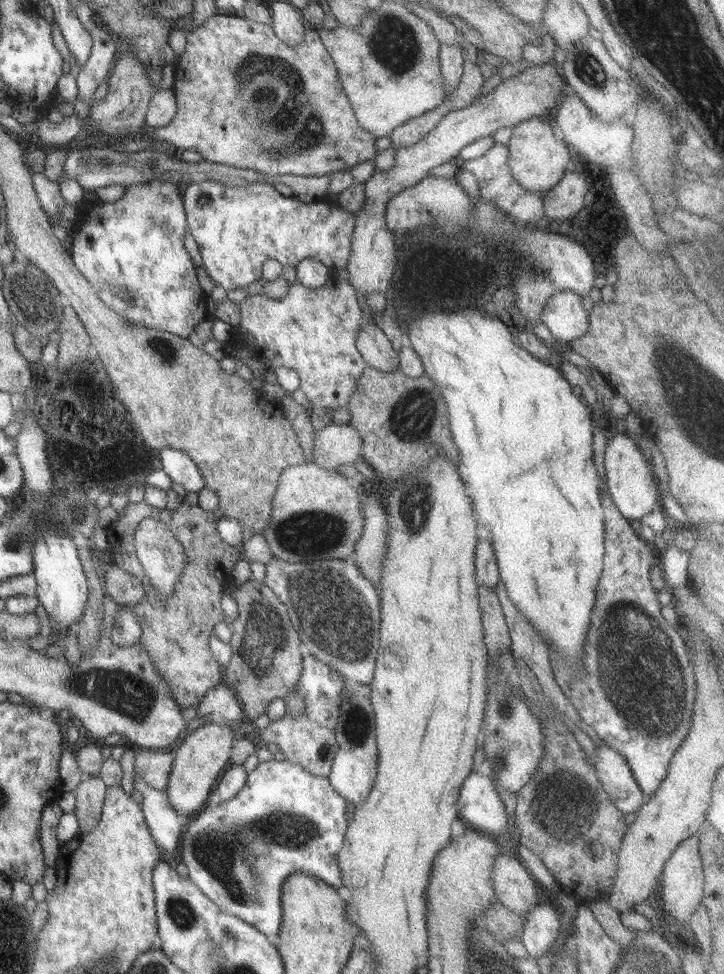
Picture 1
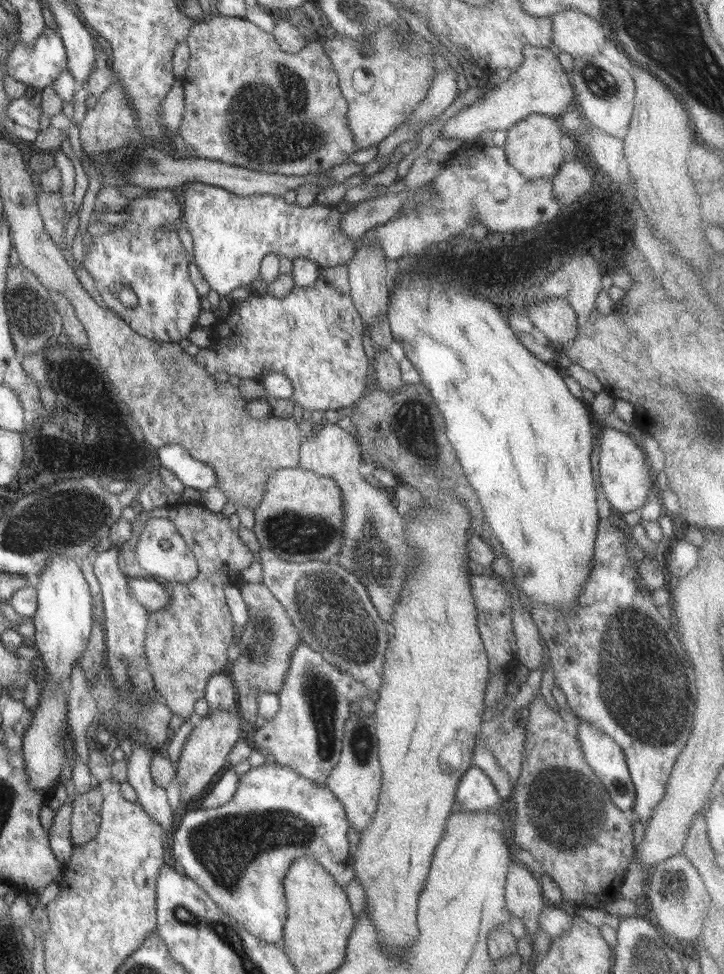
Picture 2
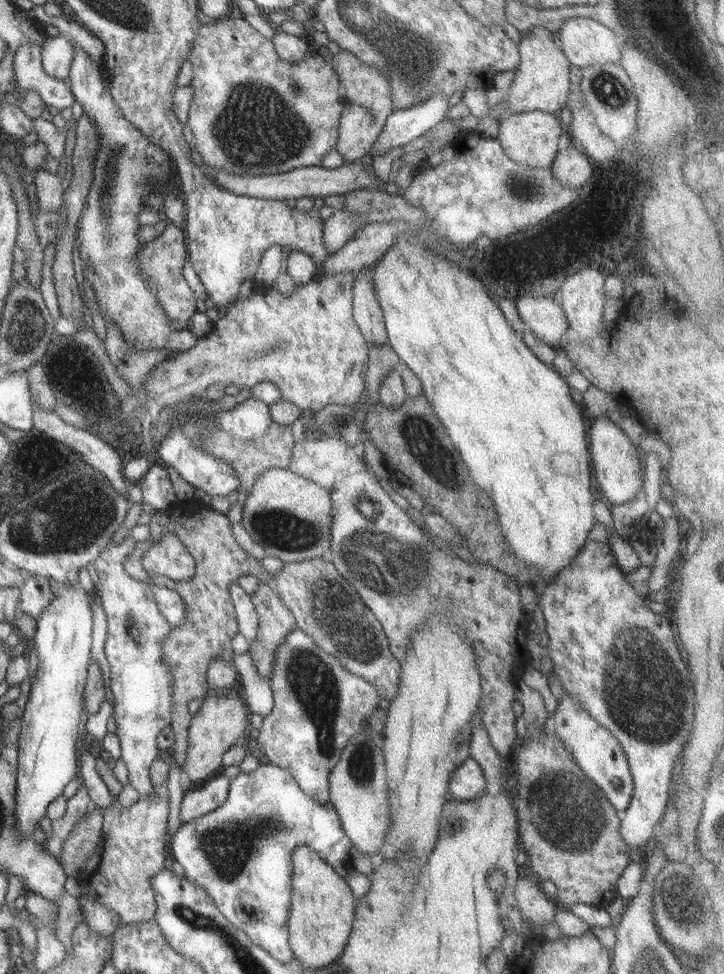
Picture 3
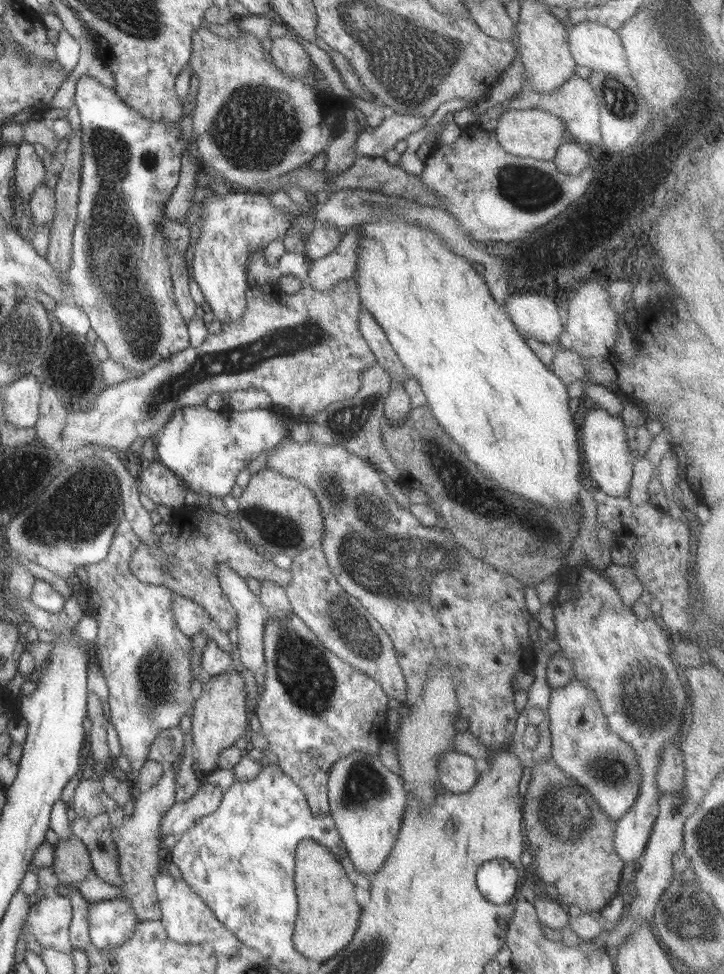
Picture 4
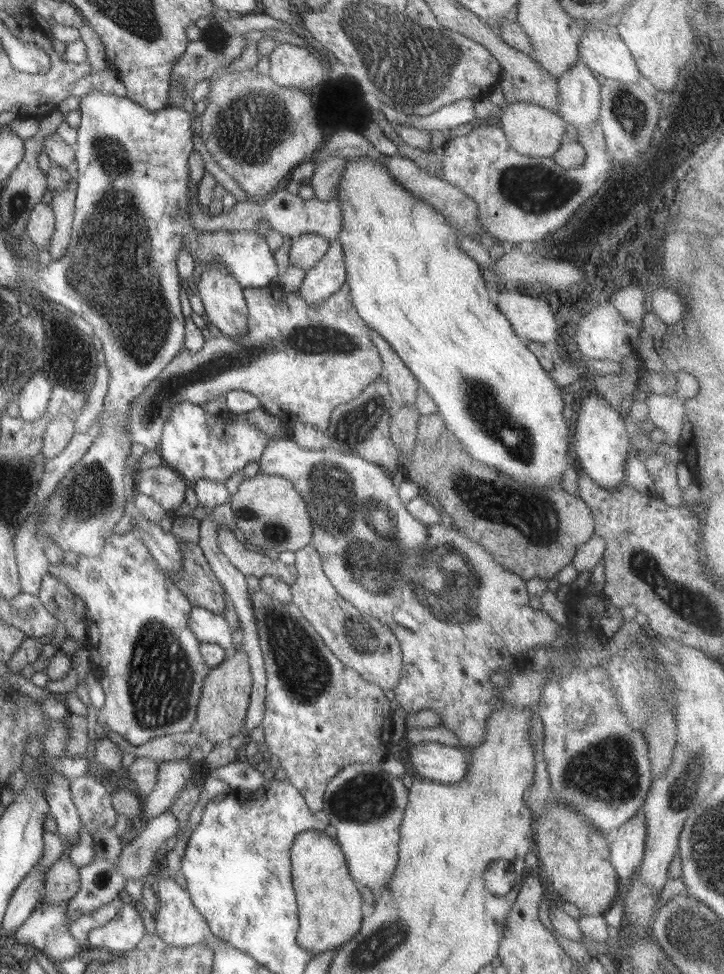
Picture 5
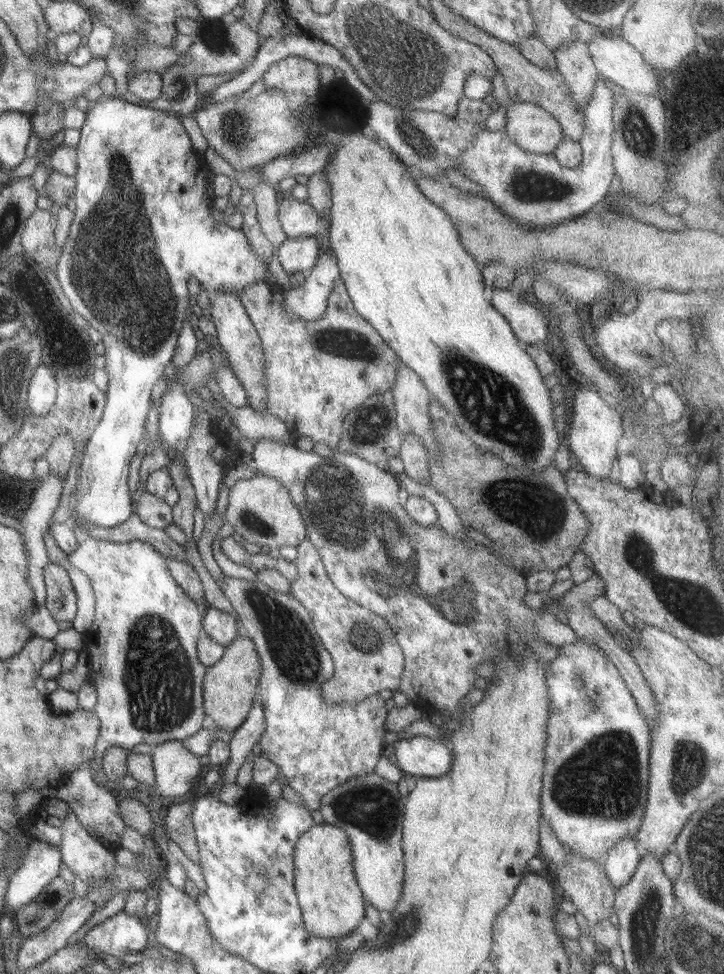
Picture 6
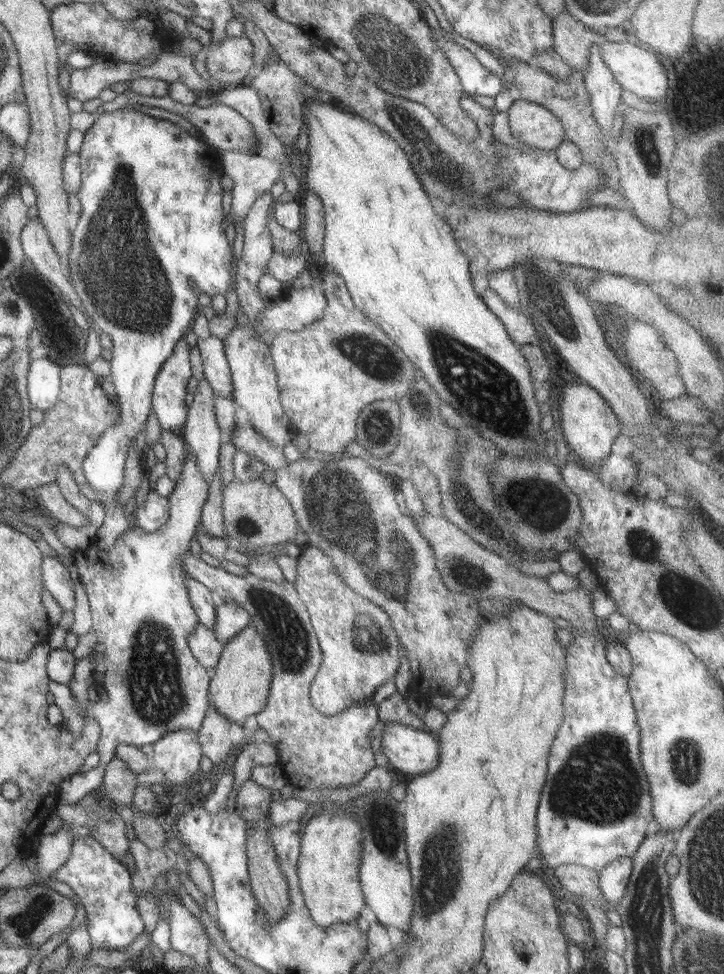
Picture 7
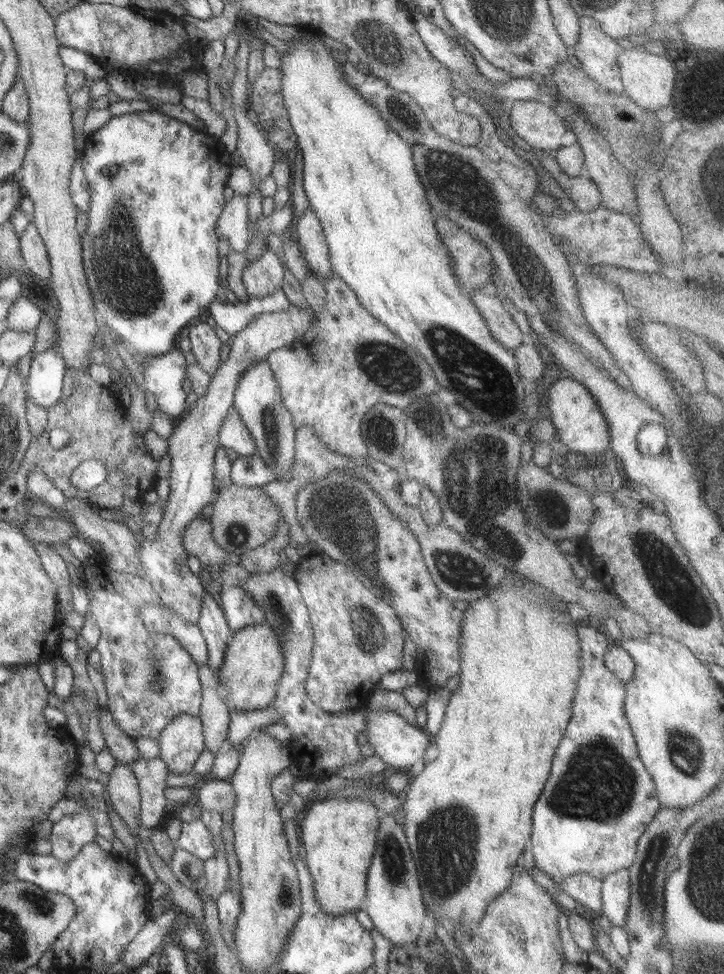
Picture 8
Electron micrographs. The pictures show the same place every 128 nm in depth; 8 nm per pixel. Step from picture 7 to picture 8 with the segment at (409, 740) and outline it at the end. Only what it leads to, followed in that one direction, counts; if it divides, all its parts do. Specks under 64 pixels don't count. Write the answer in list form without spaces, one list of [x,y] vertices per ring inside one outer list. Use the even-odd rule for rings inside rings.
[[[369,710],[366,724],[364,724],[364,733],[368,743],[374,749],[374,754],[384,760],[387,765],[394,766],[402,772],[418,770],[425,765],[424,756],[426,756],[426,750],[433,741],[433,736],[424,732],[422,728],[410,724],[394,712],[384,710]]]

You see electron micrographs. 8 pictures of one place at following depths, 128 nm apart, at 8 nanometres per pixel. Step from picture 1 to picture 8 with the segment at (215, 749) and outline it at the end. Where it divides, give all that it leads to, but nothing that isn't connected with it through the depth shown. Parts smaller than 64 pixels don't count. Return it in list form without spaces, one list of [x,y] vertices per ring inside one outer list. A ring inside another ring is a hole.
[[[264,622],[234,632],[220,667],[219,691],[231,711],[258,711],[268,709],[276,698],[278,685],[284,674],[284,652],[280,638]]]

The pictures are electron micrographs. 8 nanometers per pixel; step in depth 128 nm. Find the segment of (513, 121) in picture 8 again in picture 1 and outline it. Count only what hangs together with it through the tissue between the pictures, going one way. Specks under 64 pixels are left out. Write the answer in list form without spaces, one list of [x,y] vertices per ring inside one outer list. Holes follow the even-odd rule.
[[[532,117],[528,120],[519,122],[512,127],[512,136],[505,147],[507,152],[507,164],[515,177],[516,182],[526,188],[528,192],[544,192],[550,190],[553,186],[558,184],[558,181],[568,171],[568,160],[570,158],[568,149],[564,145],[561,137],[558,134],[557,128],[551,121],[546,121],[542,117]]]

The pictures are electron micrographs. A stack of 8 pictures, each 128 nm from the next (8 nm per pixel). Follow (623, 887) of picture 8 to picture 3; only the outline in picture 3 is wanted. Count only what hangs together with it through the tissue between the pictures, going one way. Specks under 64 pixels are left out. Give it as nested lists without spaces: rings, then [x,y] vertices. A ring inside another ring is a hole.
[[[588,540],[583,548],[580,548],[570,569],[565,569],[554,582],[549,583],[544,593],[540,596],[538,605],[540,612],[546,621],[546,632],[550,639],[549,649],[550,658],[553,660],[553,672],[562,680],[565,692],[568,692],[574,700],[578,700],[582,704],[582,708],[588,712],[587,714],[596,720],[600,726],[607,728],[620,742],[633,778],[634,790],[632,800],[626,810],[621,813],[620,835],[624,837],[624,841],[628,847],[647,851],[651,841],[654,839],[657,826],[666,811],[668,800],[670,800],[670,779],[674,776],[674,771],[677,768],[679,755],[683,751],[690,731],[693,729],[693,708],[695,707],[695,688],[693,687],[693,679],[691,671],[688,672],[688,666],[682,662],[678,644],[676,644],[676,632],[672,629],[670,614],[656,614],[646,605],[644,595],[638,594],[634,588],[626,581],[625,573],[617,566],[614,552],[610,547],[602,542]]]

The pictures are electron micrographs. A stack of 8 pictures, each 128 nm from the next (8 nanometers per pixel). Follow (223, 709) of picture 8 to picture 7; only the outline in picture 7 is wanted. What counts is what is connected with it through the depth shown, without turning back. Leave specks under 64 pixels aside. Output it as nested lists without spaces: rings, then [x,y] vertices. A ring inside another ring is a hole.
[[[209,702],[209,712],[202,722],[197,734],[203,755],[208,756],[216,765],[226,760],[232,747],[230,727],[232,722],[226,721]]]

